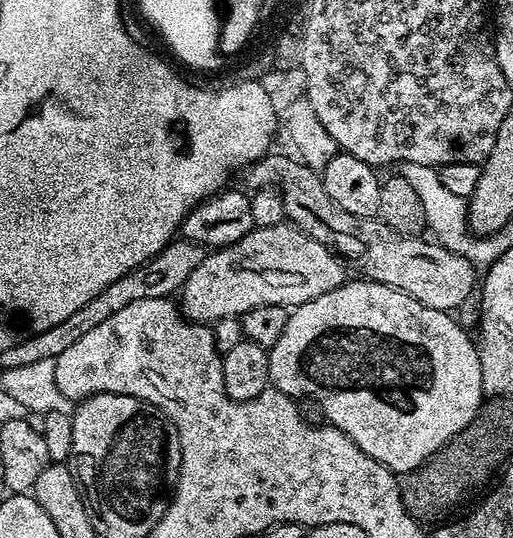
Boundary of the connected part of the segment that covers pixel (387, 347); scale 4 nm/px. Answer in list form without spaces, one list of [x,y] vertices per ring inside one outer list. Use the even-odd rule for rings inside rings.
[[[376,279],[365,281],[346,280],[344,284],[319,295],[309,302],[296,306],[287,319],[287,327],[283,327],[283,335],[269,349],[269,379],[272,388],[280,390],[291,398],[314,397],[325,412],[324,420],[337,429],[343,430],[349,438],[356,442],[364,453],[371,455],[376,461],[383,463],[398,475],[408,475],[429,460],[433,454],[452,441],[458,433],[478,420],[483,409],[483,371],[481,370],[481,353],[473,346],[473,341],[452,321],[450,314],[443,309],[427,307],[402,289],[385,285]]]

